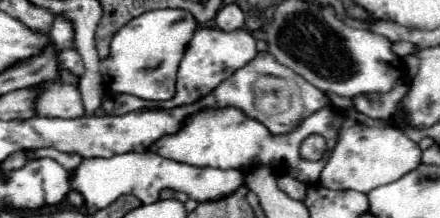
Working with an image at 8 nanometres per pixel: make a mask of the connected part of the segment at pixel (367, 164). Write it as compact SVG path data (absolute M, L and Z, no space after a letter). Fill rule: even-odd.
M349 108L343 112L337 144L331 150L327 166L321 172L319 184L329 190L357 190L367 194L377 186L399 180L419 164L421 148L409 140L401 128L395 128L391 122L371 120L365 114L359 114L359 110Z

